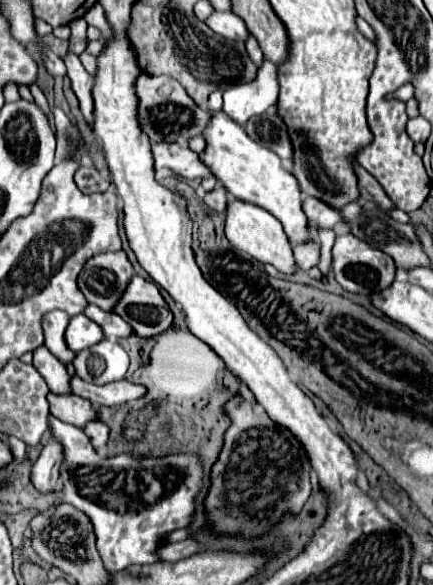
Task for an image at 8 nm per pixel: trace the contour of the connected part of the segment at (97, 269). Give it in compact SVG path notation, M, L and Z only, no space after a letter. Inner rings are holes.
M124 251L90 257L78 275L78 287L88 303L108 311L122 297L134 269Z

